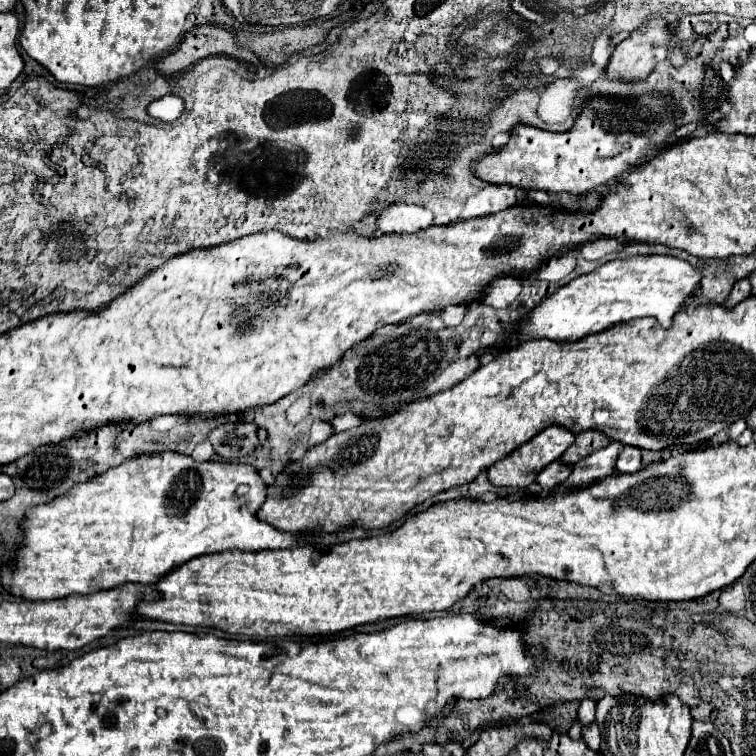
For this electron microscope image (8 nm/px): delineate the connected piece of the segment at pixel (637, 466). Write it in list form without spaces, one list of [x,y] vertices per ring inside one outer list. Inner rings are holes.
[[[625,446],[617,458],[617,470],[625,474],[633,474],[641,470],[641,450]]]

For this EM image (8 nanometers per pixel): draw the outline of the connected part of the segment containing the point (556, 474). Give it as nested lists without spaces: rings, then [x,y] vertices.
[[[559,460],[549,464],[547,468],[543,468],[543,472],[539,472],[539,476],[535,476],[535,482],[545,488],[545,490],[551,490],[555,486],[559,486],[563,480],[567,480],[567,476],[571,474],[571,466],[565,466],[561,464]]]

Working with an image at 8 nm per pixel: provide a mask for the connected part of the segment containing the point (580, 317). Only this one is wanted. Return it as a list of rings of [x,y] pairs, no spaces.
[[[629,256],[611,260],[589,274],[573,278],[527,316],[519,318],[519,324],[511,330],[513,338],[505,342],[505,348],[511,348],[517,340],[525,342],[533,338],[575,342],[587,334],[597,334],[643,316],[653,316],[663,328],[671,328],[673,316],[685,306],[685,300],[697,292],[699,282],[701,274],[689,262],[673,256]]]

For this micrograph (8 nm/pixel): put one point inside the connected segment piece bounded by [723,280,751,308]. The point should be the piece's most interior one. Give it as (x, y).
(742, 289)

